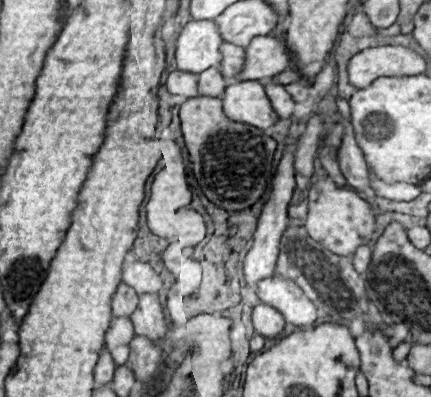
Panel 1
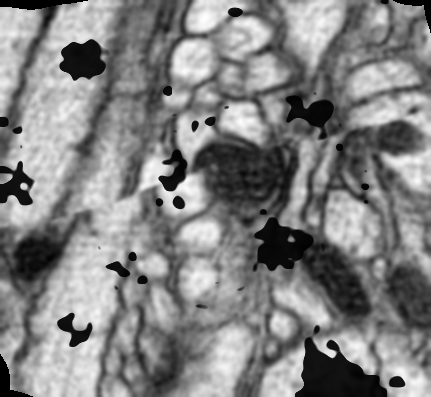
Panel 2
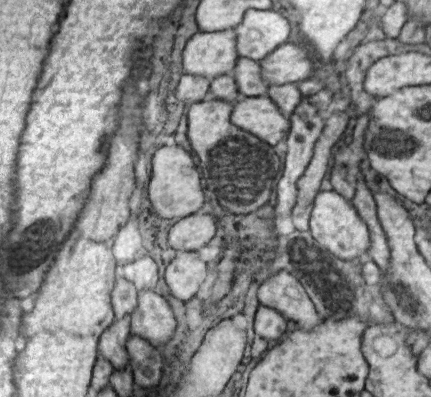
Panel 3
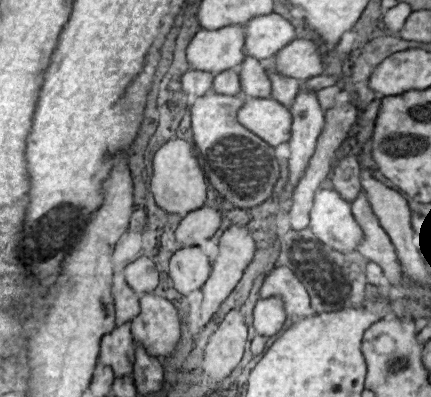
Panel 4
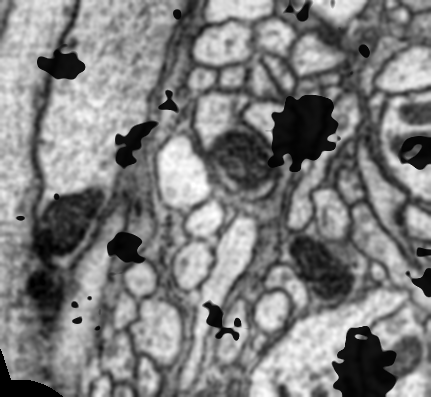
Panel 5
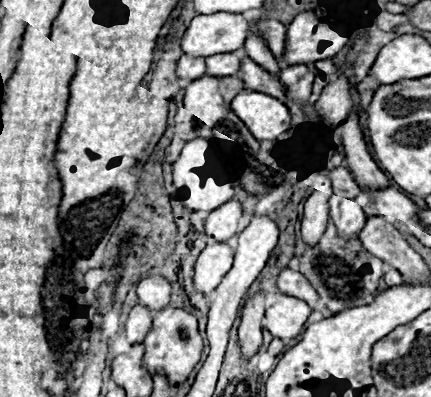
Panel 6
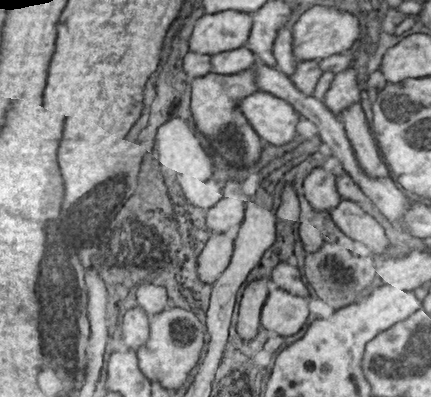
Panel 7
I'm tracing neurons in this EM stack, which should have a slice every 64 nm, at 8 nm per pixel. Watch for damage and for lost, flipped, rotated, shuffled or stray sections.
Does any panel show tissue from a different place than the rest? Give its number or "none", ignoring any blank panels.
none

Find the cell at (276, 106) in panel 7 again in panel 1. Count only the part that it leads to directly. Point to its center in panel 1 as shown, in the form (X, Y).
(247, 103)

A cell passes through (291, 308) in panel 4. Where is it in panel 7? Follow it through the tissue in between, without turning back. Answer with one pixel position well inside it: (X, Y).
(285, 276)

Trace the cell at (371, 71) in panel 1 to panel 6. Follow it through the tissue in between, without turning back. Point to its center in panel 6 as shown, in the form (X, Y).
(409, 57)

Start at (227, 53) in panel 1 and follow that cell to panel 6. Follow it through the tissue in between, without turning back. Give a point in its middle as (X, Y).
(256, 79)

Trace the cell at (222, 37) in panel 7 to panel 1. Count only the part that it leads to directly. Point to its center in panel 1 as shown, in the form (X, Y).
(199, 47)

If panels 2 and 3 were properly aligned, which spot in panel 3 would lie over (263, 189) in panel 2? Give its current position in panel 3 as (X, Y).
(251, 193)

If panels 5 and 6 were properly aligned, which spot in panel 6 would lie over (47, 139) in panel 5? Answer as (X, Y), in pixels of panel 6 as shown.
(62, 147)

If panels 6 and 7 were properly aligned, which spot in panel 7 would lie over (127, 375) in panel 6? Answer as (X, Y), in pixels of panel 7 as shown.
(124, 374)

